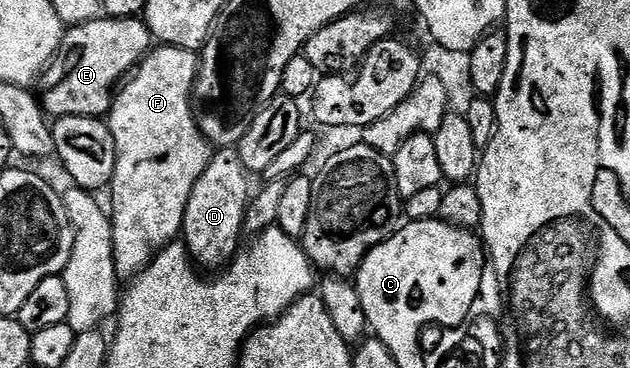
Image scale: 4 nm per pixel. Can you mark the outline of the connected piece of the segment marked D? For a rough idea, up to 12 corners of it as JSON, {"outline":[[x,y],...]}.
{"outline":[[219,148],[185,206],[181,240],[200,269],[240,251],[253,195]]}

